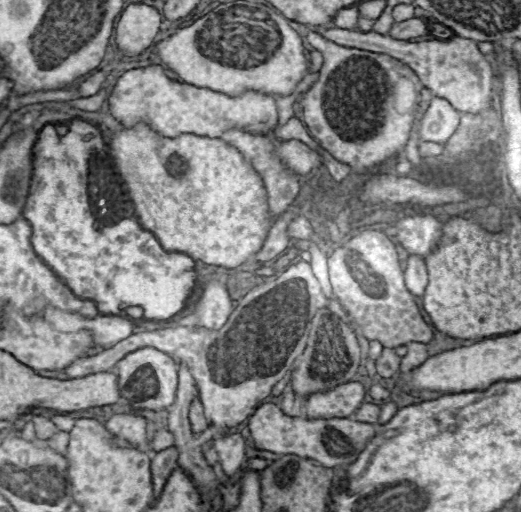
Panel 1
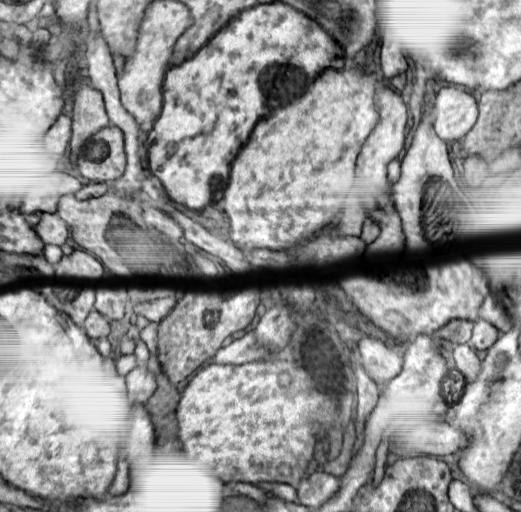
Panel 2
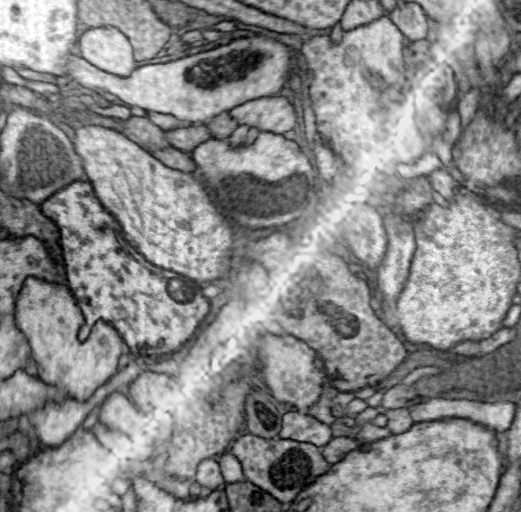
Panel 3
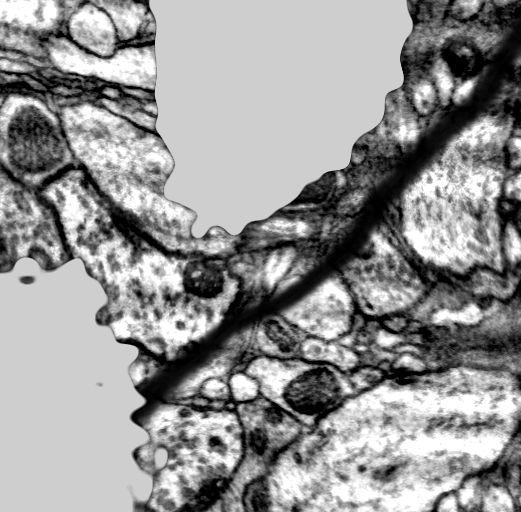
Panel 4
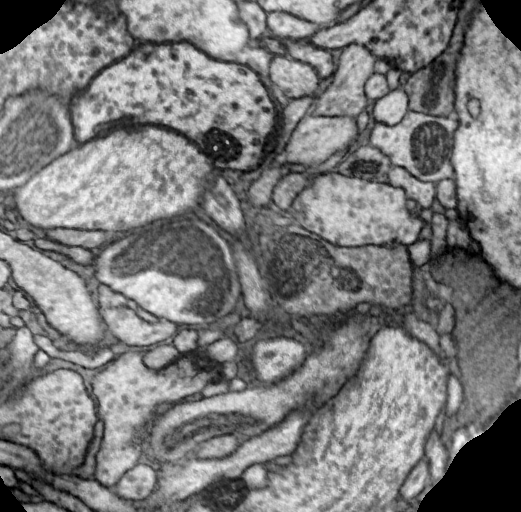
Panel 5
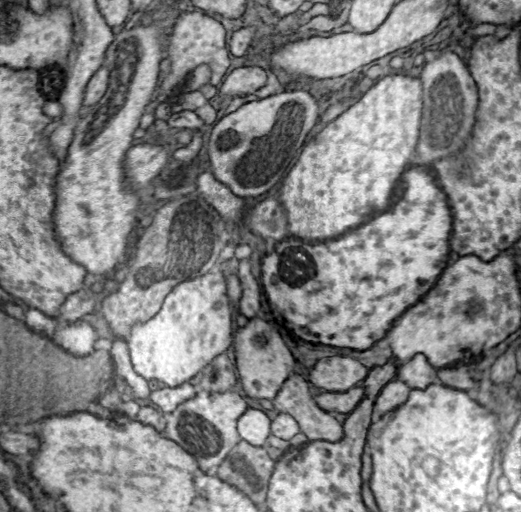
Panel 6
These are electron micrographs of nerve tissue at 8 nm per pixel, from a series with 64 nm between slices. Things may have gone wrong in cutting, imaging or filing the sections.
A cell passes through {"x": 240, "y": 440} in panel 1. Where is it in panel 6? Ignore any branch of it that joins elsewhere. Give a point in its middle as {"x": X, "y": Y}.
{"x": 285, "y": 428}

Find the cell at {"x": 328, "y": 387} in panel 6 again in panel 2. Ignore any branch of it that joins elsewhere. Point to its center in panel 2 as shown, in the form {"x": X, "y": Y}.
{"x": 102, "y": 160}

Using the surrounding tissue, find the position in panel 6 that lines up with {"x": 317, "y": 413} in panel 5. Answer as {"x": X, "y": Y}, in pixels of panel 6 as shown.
{"x": 58, "y": 181}

